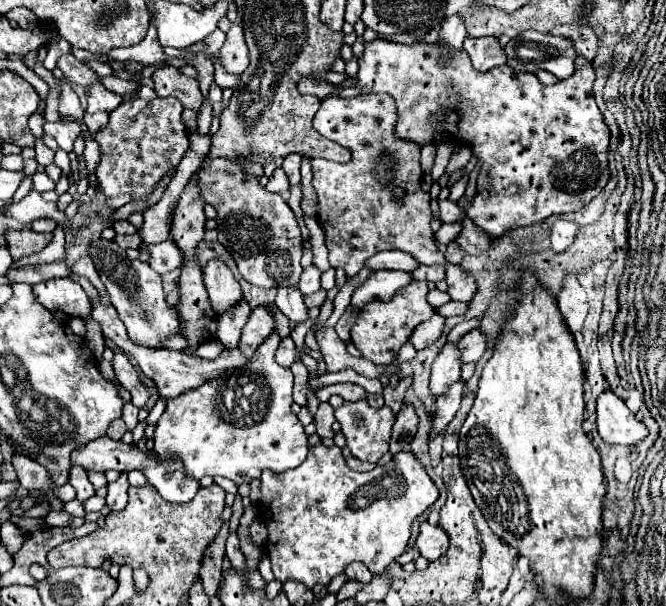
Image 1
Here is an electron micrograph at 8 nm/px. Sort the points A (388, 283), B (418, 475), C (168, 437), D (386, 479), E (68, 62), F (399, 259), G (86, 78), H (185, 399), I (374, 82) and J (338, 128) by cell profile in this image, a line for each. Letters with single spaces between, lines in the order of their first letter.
A
B D
C H
E G
F
I
J

